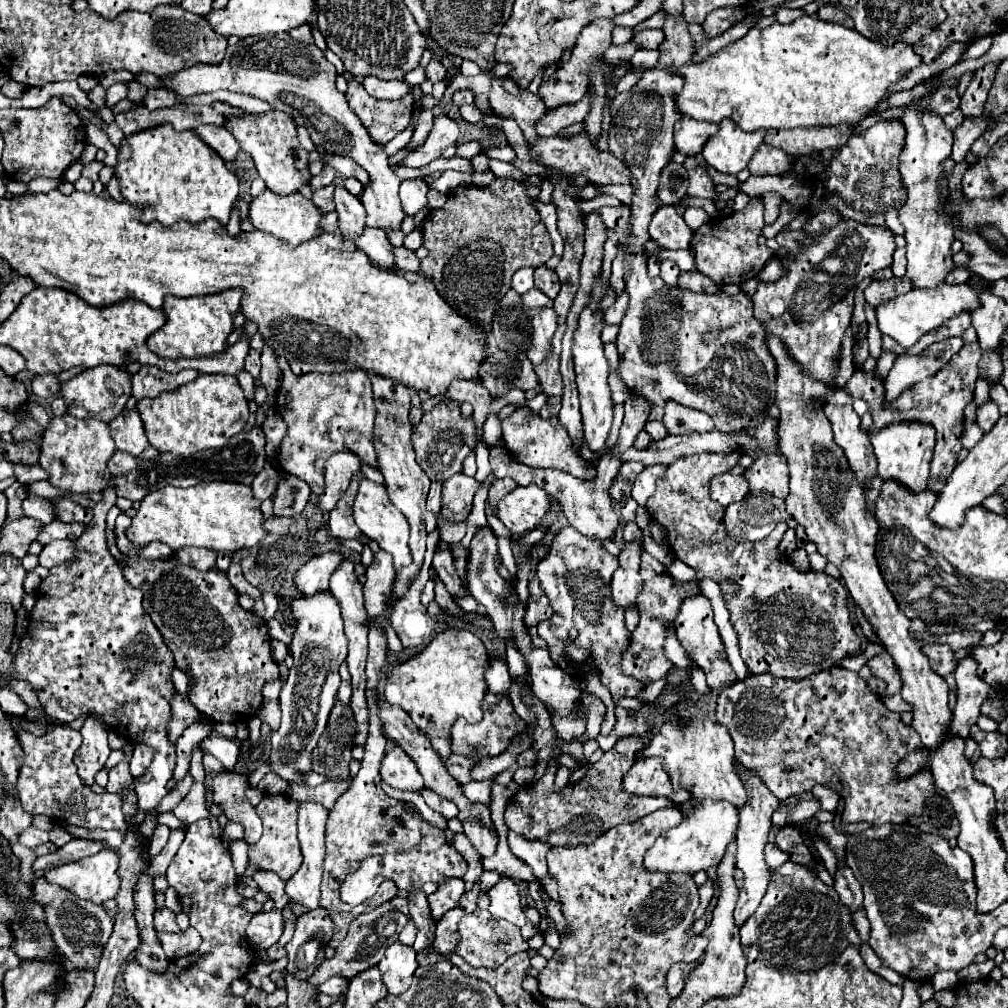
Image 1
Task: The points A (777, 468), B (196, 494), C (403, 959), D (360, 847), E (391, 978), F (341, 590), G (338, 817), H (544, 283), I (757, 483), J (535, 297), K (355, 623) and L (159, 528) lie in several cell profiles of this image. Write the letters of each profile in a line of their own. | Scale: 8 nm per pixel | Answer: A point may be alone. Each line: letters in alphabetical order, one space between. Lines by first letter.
A I
B L
C E
D G
F K
H
J

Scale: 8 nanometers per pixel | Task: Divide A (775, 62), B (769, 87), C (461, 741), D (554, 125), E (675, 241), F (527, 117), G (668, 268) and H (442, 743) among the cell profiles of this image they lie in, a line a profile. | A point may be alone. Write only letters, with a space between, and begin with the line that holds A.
A B
C
D
E
F
G
H

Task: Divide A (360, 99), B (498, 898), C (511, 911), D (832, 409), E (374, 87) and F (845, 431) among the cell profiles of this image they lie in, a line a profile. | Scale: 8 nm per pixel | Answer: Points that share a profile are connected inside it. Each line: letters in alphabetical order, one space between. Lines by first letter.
A
B C
D F
E

